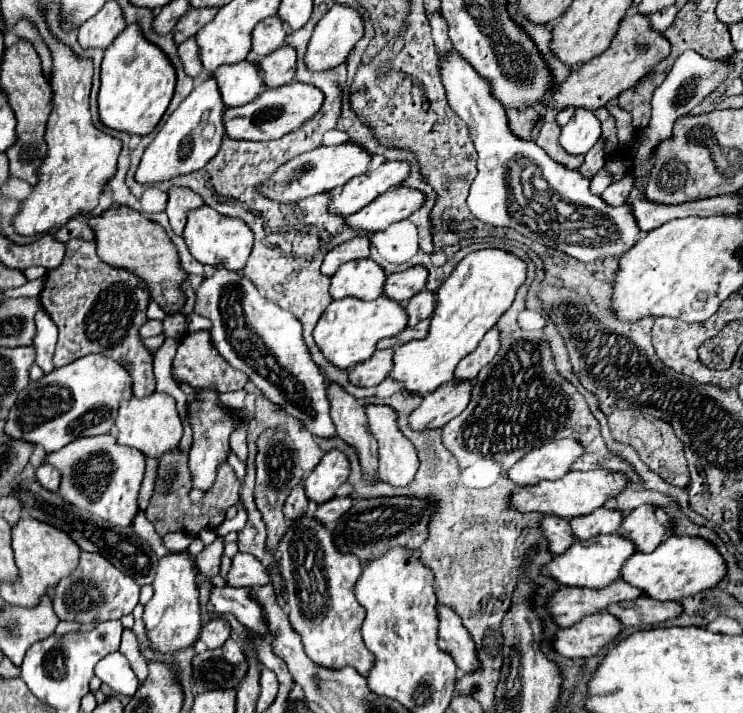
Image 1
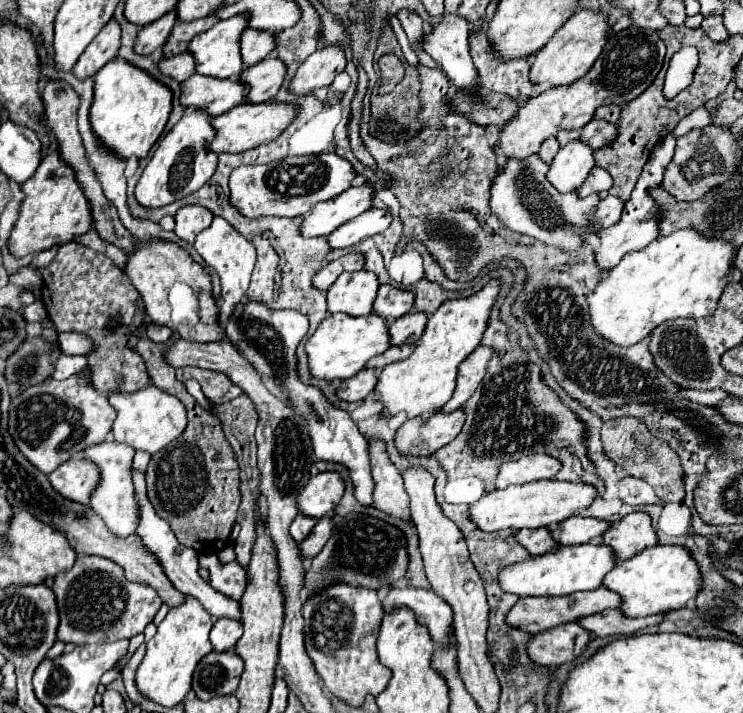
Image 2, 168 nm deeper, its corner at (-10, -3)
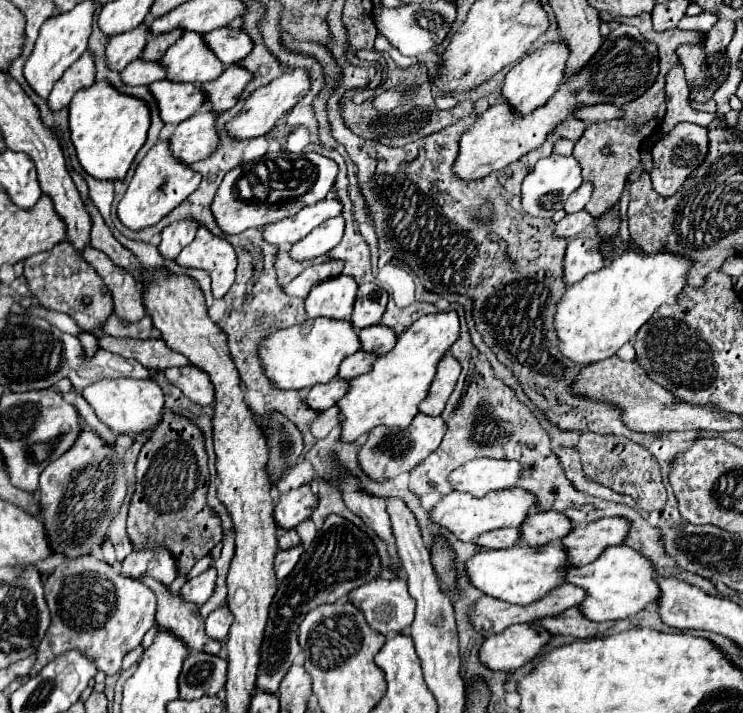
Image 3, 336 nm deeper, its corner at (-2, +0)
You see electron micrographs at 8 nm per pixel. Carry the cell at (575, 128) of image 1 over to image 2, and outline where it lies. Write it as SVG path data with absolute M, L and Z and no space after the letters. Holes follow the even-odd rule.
M581 138L565 144L551 162L551 170L547 174L549 182L559 192L577 190L587 178L589 170L595 166L593 152L595 150L589 144L585 144Z

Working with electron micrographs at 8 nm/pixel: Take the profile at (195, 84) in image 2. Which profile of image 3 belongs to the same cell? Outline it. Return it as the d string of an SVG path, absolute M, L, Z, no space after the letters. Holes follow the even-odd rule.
M155 81L149 85L149 91L157 101L163 123L177 125L189 119L205 103L205 95L195 85Z

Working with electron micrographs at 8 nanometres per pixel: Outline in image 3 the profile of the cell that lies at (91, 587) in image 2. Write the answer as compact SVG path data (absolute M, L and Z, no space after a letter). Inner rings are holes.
M93 555L77 557L77 559L65 559L55 571L49 575L49 579L43 583L45 589L45 601L51 611L51 625L47 629L47 635L37 647L37 659L29 671L29 677L37 677L39 671L53 661L57 655L79 649L83 655L87 655L99 671L105 675L117 675L121 671L123 657L141 645L143 635L155 625L155 609L157 599L155 593L141 581L135 579L123 579L111 565L97 561Z

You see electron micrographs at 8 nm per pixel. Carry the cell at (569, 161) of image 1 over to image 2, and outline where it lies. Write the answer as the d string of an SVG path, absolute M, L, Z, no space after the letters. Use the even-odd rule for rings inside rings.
M551 136L551 138L547 138L547 140L543 142L543 146L541 146L541 150L539 150L539 156L541 156L547 164L551 164L553 158L555 158L555 154L557 154L557 140L555 140L555 136Z

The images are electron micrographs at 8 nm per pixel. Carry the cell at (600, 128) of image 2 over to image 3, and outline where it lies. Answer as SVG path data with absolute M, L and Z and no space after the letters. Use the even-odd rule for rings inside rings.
M567 117L565 121L557 123L555 127L557 127L557 129L553 129L553 131L551 131L551 135L561 137L561 139L577 141L577 139L583 135L583 131L585 131L585 127L587 127L587 125L585 125L583 121L579 121L579 119L575 119L575 117Z

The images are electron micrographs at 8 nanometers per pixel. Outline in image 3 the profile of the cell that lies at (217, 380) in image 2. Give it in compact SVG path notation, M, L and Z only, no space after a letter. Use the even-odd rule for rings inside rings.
M193 365L171 367L165 371L165 377L169 383L179 387L187 399L197 405L211 405L215 399L215 391L211 387L211 381L207 379L207 373L199 371Z

